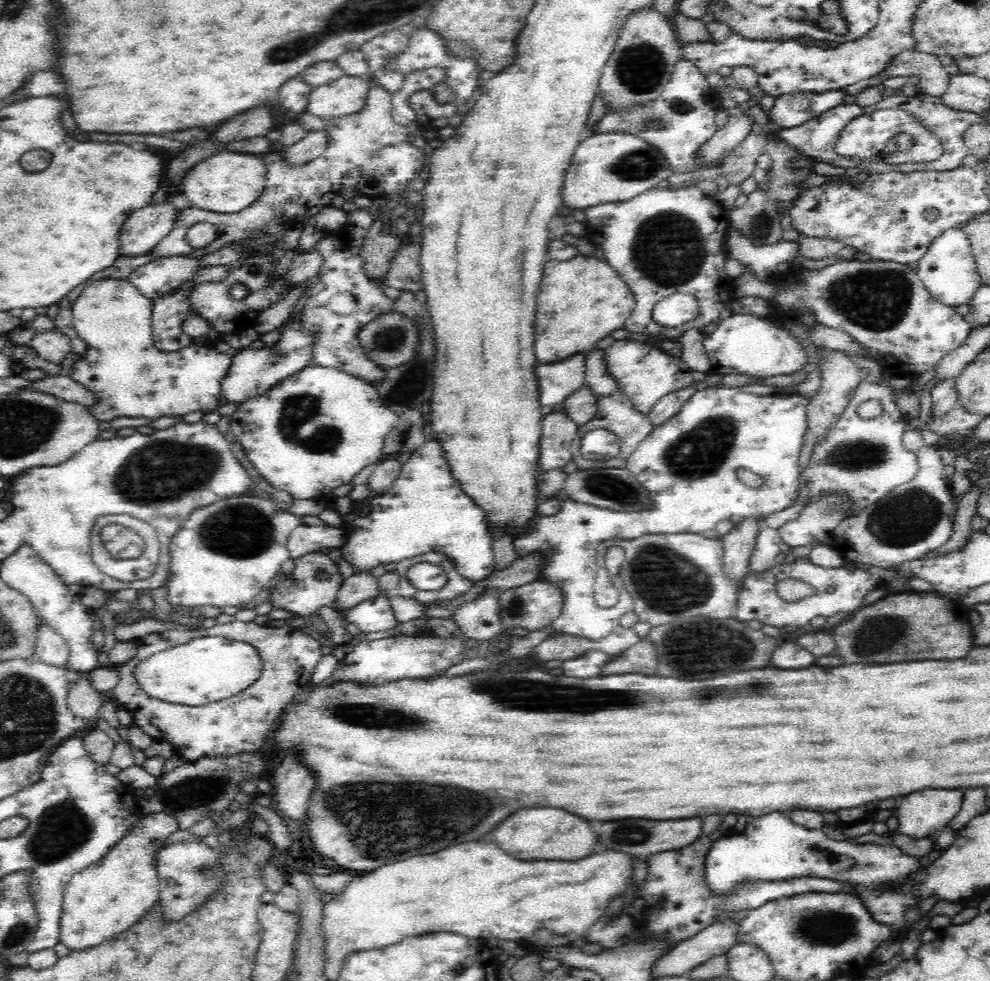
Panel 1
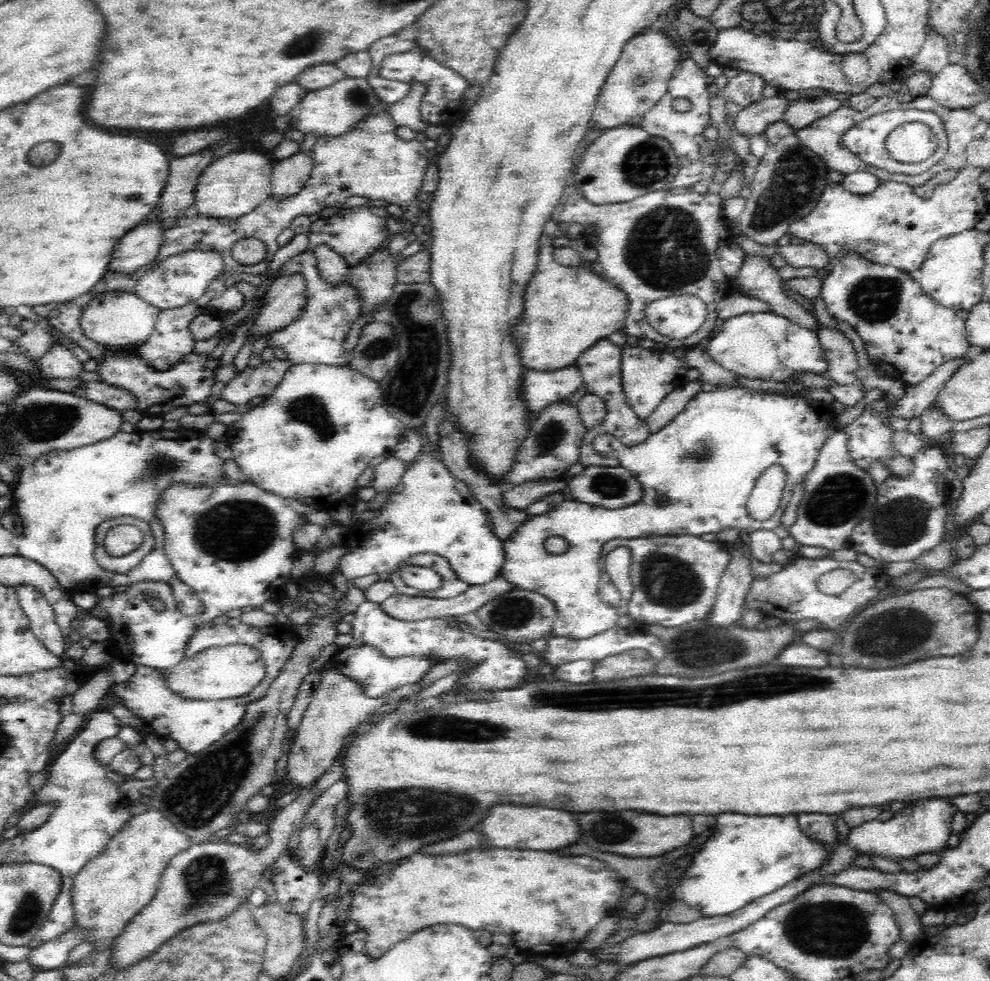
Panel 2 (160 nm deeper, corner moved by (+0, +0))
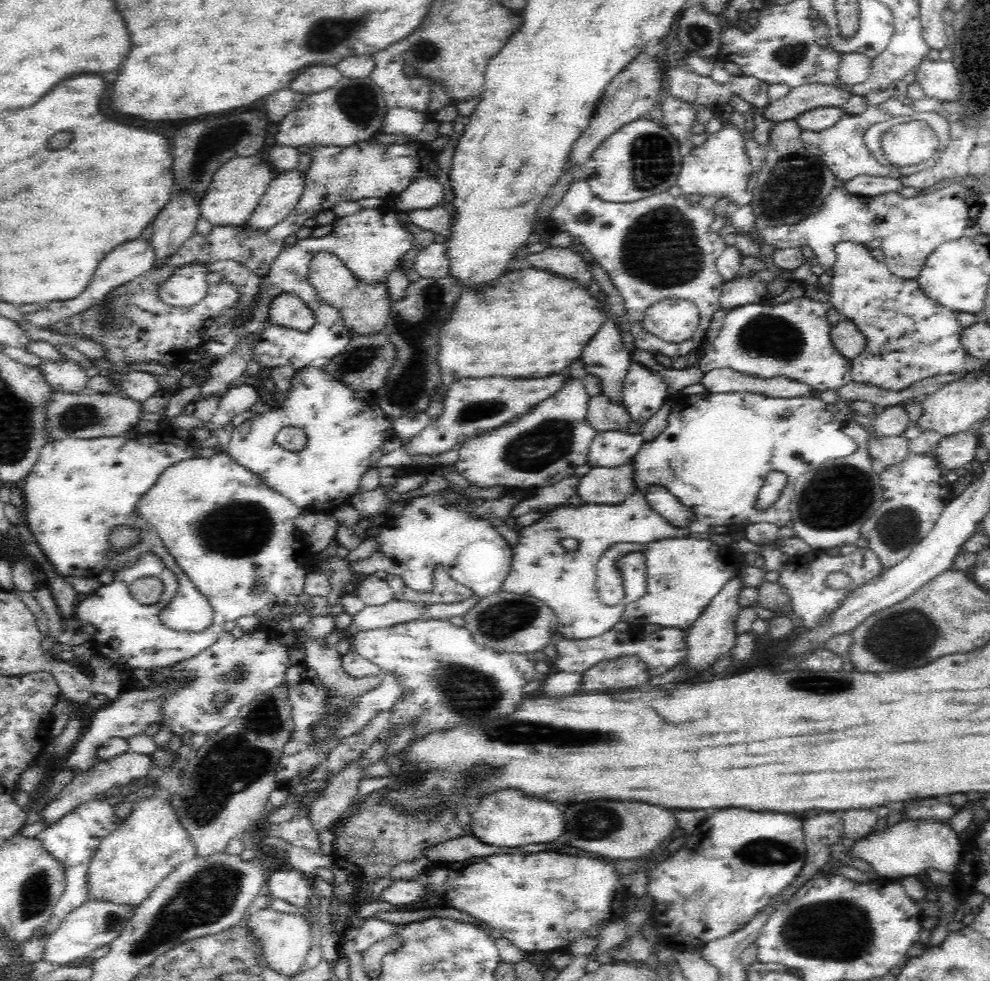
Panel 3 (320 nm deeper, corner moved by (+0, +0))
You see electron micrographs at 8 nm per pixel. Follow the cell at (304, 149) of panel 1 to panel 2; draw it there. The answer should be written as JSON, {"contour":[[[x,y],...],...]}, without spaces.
{"contour":[[[298,151],[292,156],[275,161],[272,171],[272,194],[287,196],[298,194],[310,178],[314,168],[313,152]]]}

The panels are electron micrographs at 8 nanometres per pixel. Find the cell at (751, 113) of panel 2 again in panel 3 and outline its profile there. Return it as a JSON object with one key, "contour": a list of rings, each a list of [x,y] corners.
{"contour":[[[802,85],[792,88],[782,98],[771,100],[762,109],[762,118],[768,122],[784,122],[817,106],[842,106],[851,93],[834,85]]]}

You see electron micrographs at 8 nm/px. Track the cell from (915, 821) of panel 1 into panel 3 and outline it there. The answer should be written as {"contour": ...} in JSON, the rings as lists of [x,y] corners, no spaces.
{"contour":[[[930,817],[900,820],[884,830],[874,829],[866,836],[859,838],[852,848],[847,848],[848,852],[844,860],[842,858],[835,860],[833,857],[828,859],[816,876],[836,875],[842,866],[850,866],[852,860],[868,862],[881,879],[917,876],[928,869],[952,873],[965,849],[958,836],[948,819]]]}

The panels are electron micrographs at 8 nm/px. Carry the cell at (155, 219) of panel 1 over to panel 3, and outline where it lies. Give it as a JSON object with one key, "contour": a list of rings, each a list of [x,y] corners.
{"contour":[[[138,237],[134,238],[134,240],[128,240],[128,242],[122,242],[122,244],[118,244],[112,252],[108,252],[108,254],[106,254],[106,258],[102,260],[100,268],[96,270],[94,278],[92,278],[84,292],[81,292],[73,299],[52,301],[43,304],[39,311],[22,314],[22,318],[36,327],[46,328],[50,323],[56,322],[61,318],[66,318],[67,316],[84,312],[87,308],[100,303],[104,298],[104,295],[111,288],[130,282],[130,280],[134,280],[137,276],[147,273],[152,267],[154,267],[154,262],[156,261],[156,249],[154,249],[153,243],[150,243],[150,240],[144,240],[144,238]]]}

